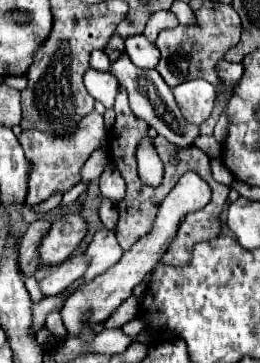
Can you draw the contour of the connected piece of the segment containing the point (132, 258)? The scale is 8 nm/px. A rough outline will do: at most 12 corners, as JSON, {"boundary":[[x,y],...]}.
{"boundary":[[187,171],[159,205],[151,231],[61,309],[77,335],[85,313],[105,321],[153,271],[179,223],[211,199]]}

